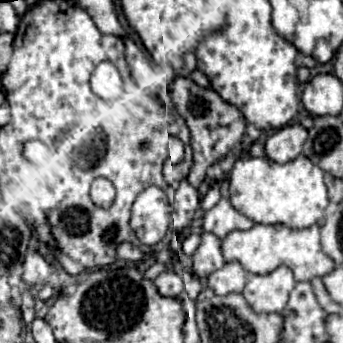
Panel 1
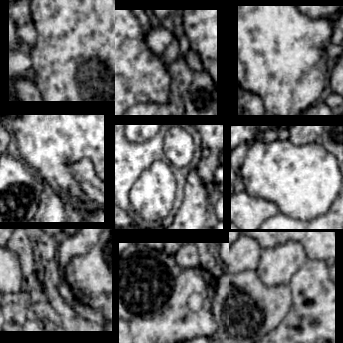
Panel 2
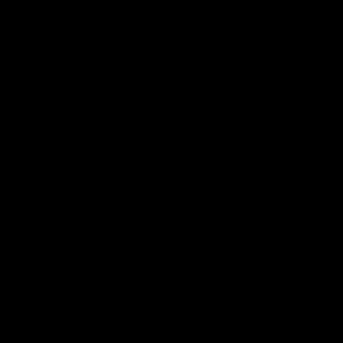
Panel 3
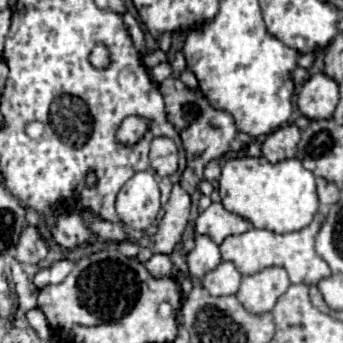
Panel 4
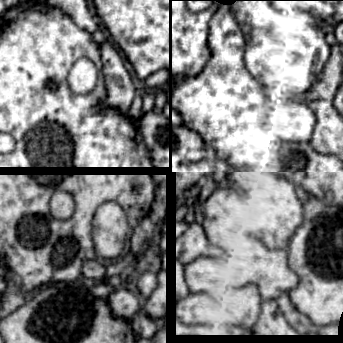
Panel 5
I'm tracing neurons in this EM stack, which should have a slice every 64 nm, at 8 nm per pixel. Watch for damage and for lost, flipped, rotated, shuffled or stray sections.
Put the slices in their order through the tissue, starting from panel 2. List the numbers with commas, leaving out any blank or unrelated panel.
2, 4, 1, 5

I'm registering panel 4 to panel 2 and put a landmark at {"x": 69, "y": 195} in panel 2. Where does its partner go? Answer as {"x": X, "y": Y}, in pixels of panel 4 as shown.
{"x": 56, "y": 219}

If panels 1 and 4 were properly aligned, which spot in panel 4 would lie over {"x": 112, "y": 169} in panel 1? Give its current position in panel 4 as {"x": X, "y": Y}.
{"x": 101, "y": 154}

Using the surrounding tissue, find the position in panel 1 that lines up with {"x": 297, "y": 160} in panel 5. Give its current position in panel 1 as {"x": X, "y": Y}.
{"x": 325, "y": 136}

